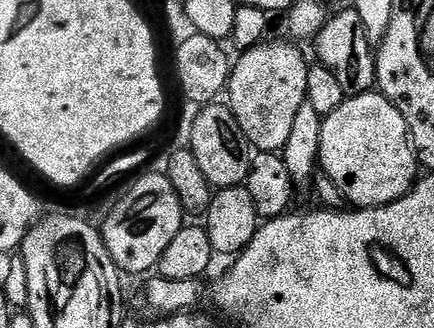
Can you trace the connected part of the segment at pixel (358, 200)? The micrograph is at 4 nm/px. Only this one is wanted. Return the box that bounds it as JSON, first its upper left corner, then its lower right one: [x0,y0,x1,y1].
[319,92,418,210]

